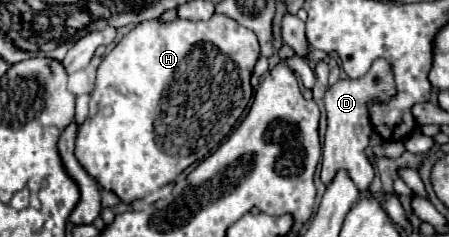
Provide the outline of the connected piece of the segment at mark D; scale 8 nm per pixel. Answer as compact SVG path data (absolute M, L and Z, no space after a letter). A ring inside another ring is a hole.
M386 59L374 61L370 71L360 79L340 79L338 83L330 85L324 95L326 115L328 115L328 129L322 149L322 181L328 185L334 179L334 173L338 169L348 169L352 181L358 185L358 189L366 191L374 179L374 169L366 157L368 137L374 133L370 123L370 103L388 103L396 95L396 81L392 67Z

